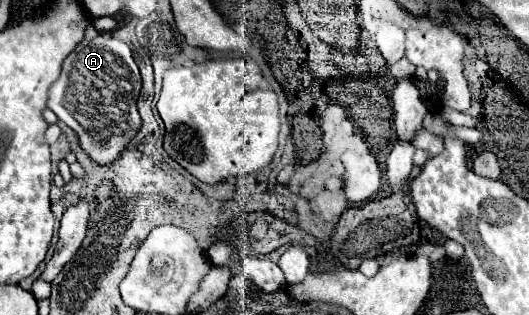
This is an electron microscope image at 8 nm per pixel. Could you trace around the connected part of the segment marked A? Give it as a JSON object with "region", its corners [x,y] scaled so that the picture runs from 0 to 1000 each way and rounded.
{"region":[[[187,102],[180,121],[149,133],[123,184],[115,241],[93,279],[89,343],[149,425],[153,470],[180,514],[206,521],[229,489],[236,451],[244,451],[267,406],[267,375],[255,337],[263,286],[267,241],[248,152],[206,102]]]}

